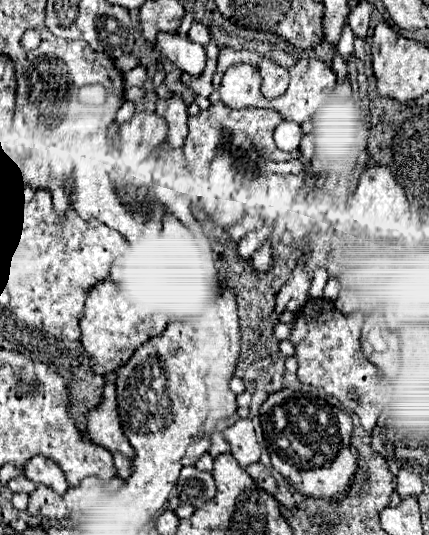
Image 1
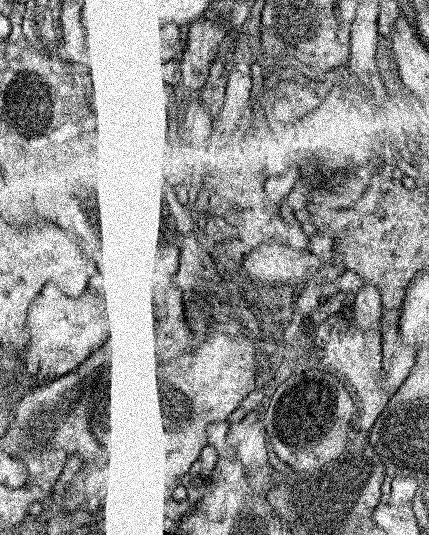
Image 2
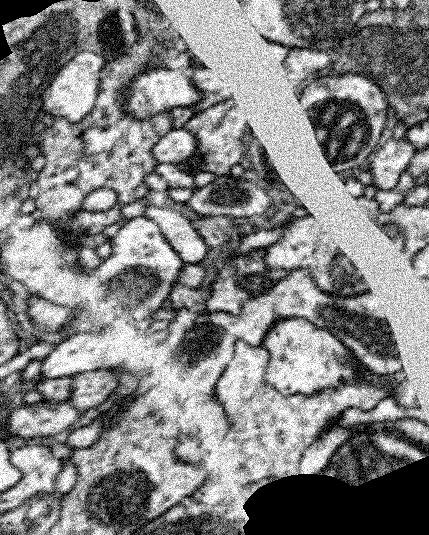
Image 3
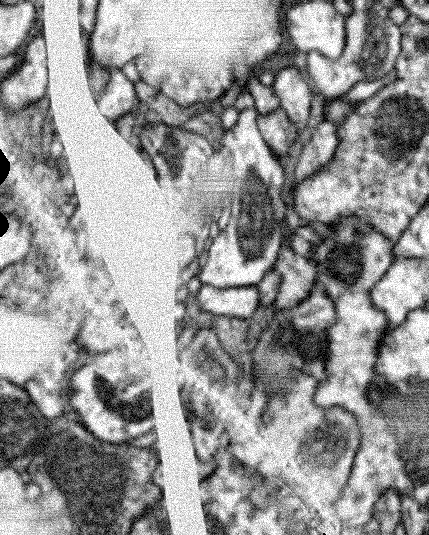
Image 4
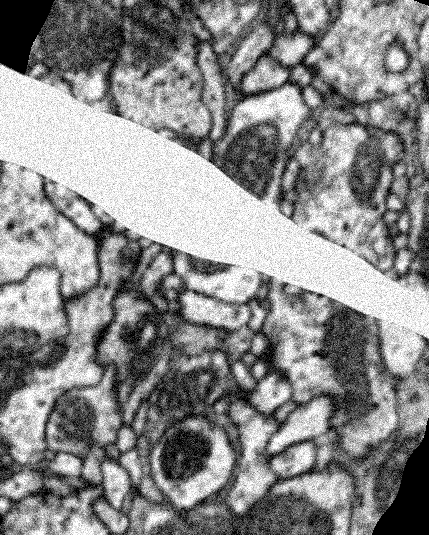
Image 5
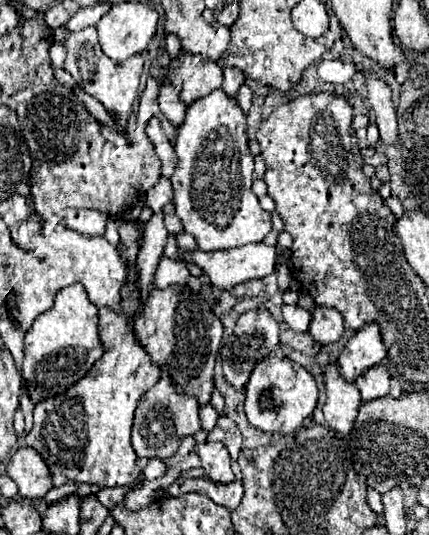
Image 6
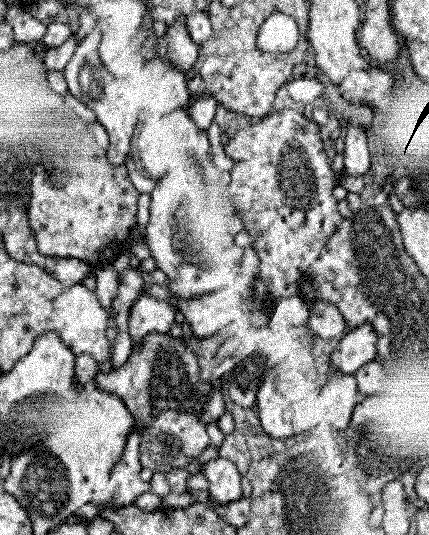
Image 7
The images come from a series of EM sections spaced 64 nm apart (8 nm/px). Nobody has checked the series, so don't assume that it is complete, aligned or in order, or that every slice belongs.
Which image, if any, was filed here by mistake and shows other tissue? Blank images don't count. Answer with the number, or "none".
none

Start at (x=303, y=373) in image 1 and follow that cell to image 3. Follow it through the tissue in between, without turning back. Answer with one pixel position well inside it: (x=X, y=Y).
(x=218, y=127)

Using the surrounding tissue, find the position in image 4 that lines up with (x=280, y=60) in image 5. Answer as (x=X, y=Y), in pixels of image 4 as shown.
(x=266, y=103)

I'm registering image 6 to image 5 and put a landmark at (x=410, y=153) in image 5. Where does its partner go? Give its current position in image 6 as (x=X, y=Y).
(x=361, y=104)

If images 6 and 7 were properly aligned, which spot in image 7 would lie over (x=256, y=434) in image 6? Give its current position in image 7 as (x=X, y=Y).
(x=265, y=445)

